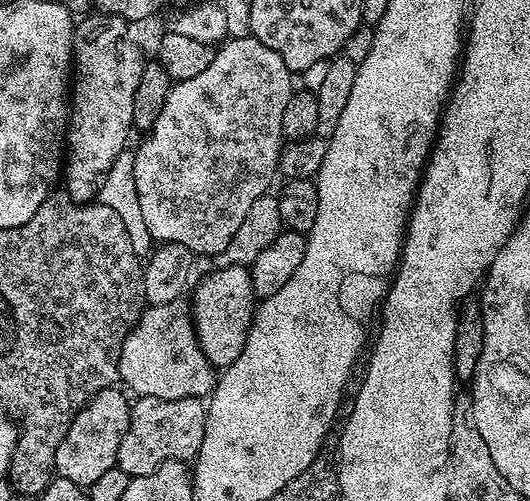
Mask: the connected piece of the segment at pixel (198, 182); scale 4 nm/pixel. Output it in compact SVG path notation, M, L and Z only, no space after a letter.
M253 36L249 38L230 38L217 47L212 64L204 68L204 72L199 72L197 76L192 76L192 80L173 83L168 92L168 100L164 100L164 108L160 108L160 116L156 116L154 125L150 127L148 136L142 142L142 147L133 155L134 171L136 172L136 196L140 196L140 209L144 216L144 224L148 227L151 239L155 243L161 244L171 242L172 244L184 244L196 256L202 254L214 254L220 256L224 248L236 236L240 224L244 224L244 216L248 216L252 204L260 200L271 189L274 176L279 173L278 160L284 147L282 136L282 125L284 124L284 108L288 108L288 100L292 93L291 70L284 64L284 60L272 48L260 44Z

